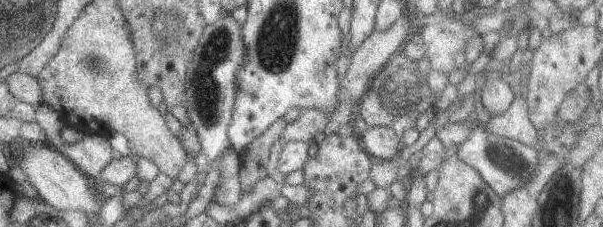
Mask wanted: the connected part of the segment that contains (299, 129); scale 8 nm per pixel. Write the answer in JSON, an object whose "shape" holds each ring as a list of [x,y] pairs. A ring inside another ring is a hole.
{"shape":[[[303,108],[299,117],[283,126],[279,138],[284,143],[288,141],[309,143],[313,135],[323,130],[328,120],[328,117],[318,109]]]}

